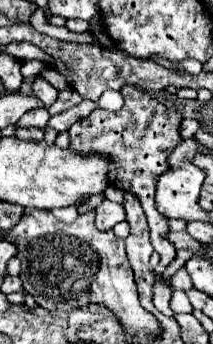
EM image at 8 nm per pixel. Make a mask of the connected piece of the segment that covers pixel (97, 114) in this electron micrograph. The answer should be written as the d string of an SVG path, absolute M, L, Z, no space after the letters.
M124 87L122 89L124 107L120 111L106 111L106 109L94 109L86 119L76 121L70 127L70 149L76 149L80 153L104 153L112 159L112 169L108 173L110 185L134 193L142 209L148 217L150 225L150 239L154 245L154 251L160 255L160 265L154 269L156 283L154 283L154 305L160 313L174 317L174 311L170 309L170 295L172 287L164 283L162 273L164 267L176 257L176 249L166 239L166 233L170 231L168 219L156 209L156 177L160 177L164 171L168 171L168 155L180 141L180 121L182 115L176 111L168 111L162 103L158 103L148 93L136 89L136 87Z

